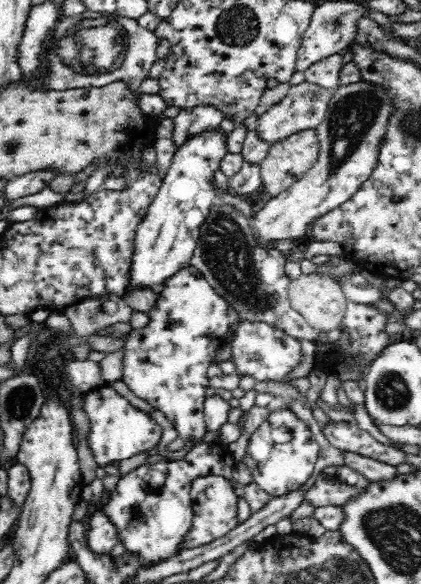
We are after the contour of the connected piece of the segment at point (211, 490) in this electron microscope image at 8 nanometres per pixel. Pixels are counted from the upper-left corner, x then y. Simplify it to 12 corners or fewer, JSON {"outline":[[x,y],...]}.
{"outline":[[195,479],[194,525],[186,547],[239,527],[234,481]]}

